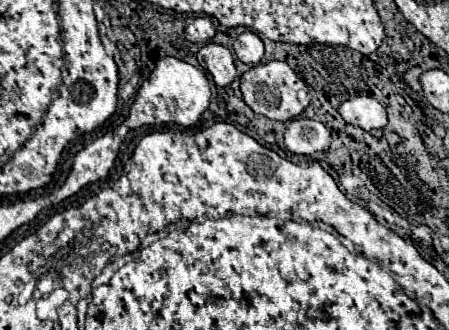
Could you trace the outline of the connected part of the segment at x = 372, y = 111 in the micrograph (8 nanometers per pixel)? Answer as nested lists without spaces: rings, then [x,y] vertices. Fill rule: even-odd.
[[[371,95],[351,97],[351,99],[343,101],[337,107],[337,111],[347,123],[351,123],[355,127],[361,127],[365,131],[383,129],[387,125],[387,111],[385,111],[385,107]]]

